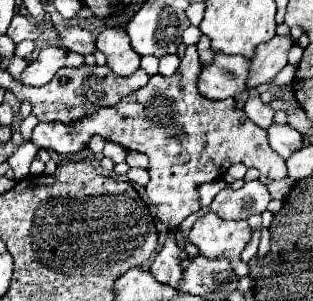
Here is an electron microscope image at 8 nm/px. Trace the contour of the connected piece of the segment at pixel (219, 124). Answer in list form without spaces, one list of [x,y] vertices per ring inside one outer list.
[[[188,45],[186,55],[172,77],[152,75],[146,87],[130,93],[114,107],[94,111],[78,123],[38,123],[30,141],[40,149],[72,155],[82,151],[90,137],[100,135],[106,141],[122,145],[124,149],[144,153],[150,161],[150,183],[146,185],[148,199],[154,203],[158,219],[174,231],[190,213],[200,211],[198,187],[218,179],[234,163],[256,167],[264,185],[288,175],[286,161],[272,151],[266,131],[254,125],[242,109],[236,109],[234,99],[212,101],[198,93],[200,69],[198,49],[196,45]]]

